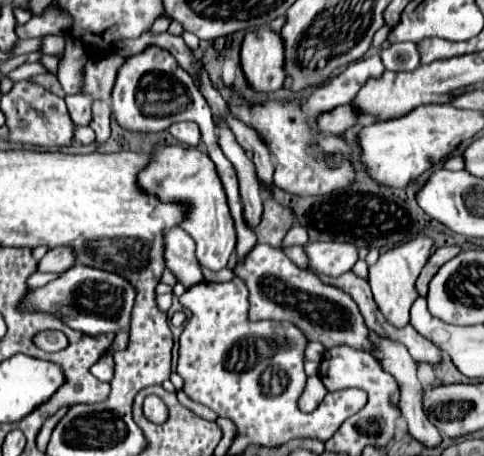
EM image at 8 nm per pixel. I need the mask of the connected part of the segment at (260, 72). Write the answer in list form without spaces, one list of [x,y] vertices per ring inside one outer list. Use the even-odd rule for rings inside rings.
[[[269,27],[251,31],[243,39],[241,65],[255,91],[277,91],[285,83],[283,39]]]

